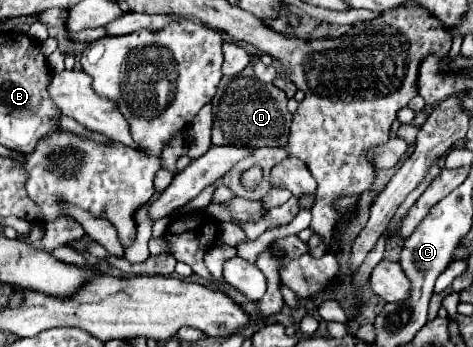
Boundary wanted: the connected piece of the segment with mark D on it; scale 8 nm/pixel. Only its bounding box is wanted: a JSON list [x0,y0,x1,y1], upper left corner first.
[213,61,291,147]

